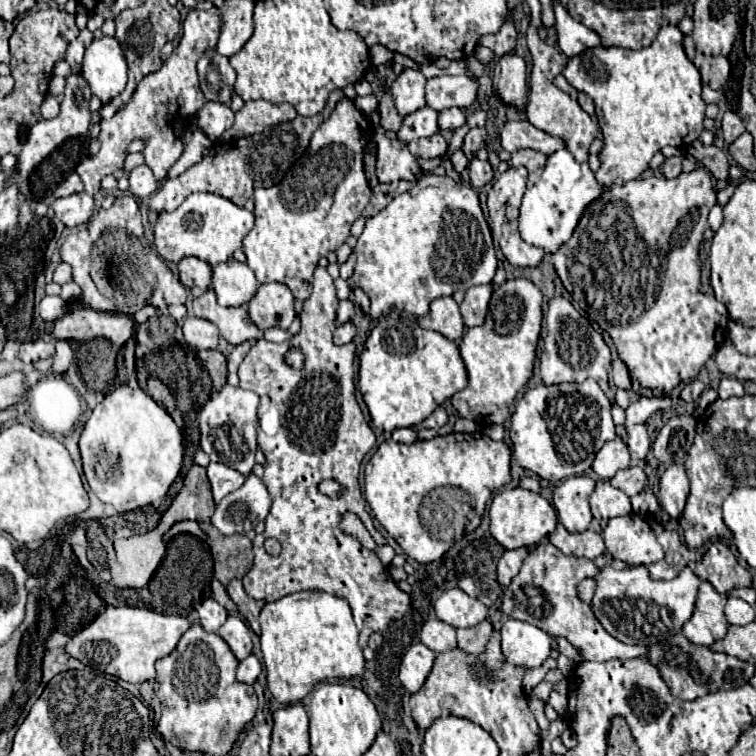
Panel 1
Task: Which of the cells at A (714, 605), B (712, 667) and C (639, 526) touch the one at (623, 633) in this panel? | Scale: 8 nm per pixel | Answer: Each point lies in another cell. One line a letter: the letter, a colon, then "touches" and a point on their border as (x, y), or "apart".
A: touches (693, 607)
B: touches (665, 640)
C: touches (638, 564)

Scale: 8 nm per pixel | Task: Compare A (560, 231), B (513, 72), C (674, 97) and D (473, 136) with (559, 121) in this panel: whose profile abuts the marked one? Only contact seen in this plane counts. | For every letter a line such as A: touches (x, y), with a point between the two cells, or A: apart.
A: touches (574, 156)
B: touches (528, 92)
C: touches (597, 124)
D: apart

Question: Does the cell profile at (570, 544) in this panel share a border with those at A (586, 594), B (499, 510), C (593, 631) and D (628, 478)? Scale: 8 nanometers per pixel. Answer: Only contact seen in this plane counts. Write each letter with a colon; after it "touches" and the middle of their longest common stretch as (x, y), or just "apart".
A: apart
B: touches (553, 531)
C: touches (566, 554)
D: apart

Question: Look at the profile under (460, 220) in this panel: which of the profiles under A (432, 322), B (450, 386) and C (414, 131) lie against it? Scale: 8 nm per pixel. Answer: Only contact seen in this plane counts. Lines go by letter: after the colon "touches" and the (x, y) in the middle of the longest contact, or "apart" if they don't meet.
A: touches (431, 303)
B: touches (398, 309)
C: apart

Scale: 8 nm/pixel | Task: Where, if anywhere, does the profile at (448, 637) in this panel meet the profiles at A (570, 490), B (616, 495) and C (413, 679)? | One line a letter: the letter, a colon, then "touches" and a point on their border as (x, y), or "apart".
A: apart
B: apart
C: touches (427, 647)

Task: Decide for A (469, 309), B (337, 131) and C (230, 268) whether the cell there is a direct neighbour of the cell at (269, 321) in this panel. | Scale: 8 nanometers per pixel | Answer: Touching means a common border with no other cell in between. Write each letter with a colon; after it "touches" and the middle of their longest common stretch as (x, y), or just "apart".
A: apart
B: touches (286, 285)
C: touches (253, 295)

